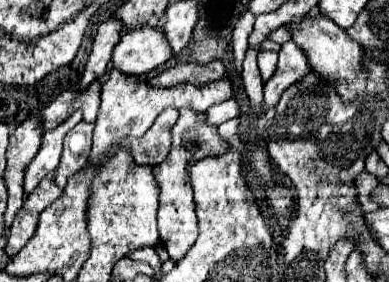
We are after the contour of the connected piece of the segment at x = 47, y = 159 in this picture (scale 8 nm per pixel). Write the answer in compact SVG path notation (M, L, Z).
M74 112L66 122L62 122L58 128L44 132L42 144L38 154L32 158L24 172L24 192L30 194L40 180L46 174L52 174L56 170L56 164L60 164L60 154L62 154L62 140L70 128L74 128L82 120L82 112Z

